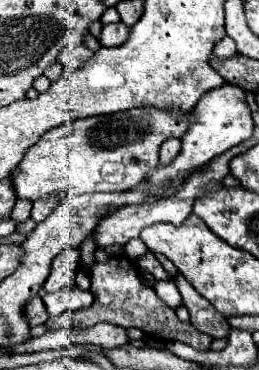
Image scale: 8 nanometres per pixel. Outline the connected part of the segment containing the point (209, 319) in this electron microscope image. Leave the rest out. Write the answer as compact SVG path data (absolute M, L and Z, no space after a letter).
M181 272L175 274L173 282L177 284L181 296L183 296L183 304L187 306L189 314L191 314L191 324L213 336L213 338L227 338L229 334L229 324L225 320L225 316L221 312L217 312L203 296L197 294L197 290L185 280L185 276Z

